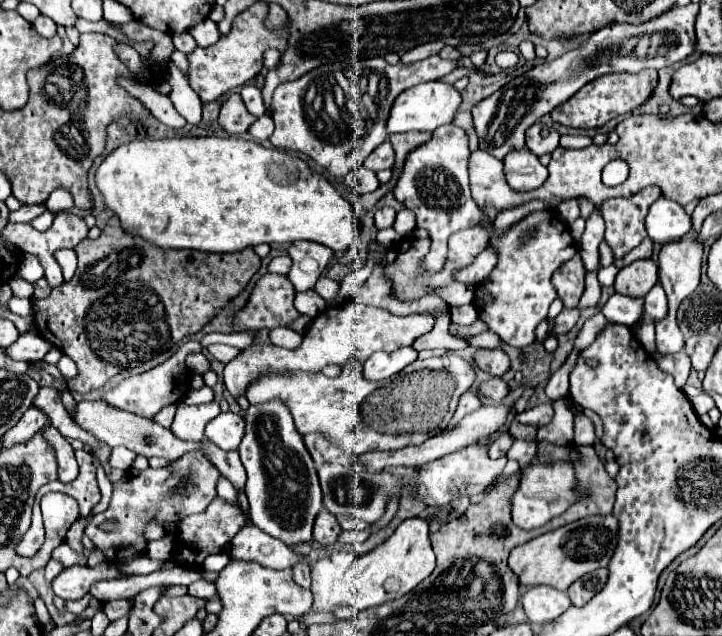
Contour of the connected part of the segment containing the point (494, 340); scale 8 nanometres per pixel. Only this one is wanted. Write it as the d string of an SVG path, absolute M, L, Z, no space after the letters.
M482 332L482 334L478 334L478 336L464 336L470 344L478 344L480 348L502 348L504 346L504 342L502 342L502 338L498 336L498 334L494 334L494 332Z

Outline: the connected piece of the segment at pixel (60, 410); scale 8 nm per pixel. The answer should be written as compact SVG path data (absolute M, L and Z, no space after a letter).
M40 388L38 396L34 398L34 406L40 408L48 416L50 424L54 428L58 428L60 434L64 434L66 438L82 440L90 448L98 446L98 440L92 434L88 434L86 430L80 430L80 426L70 418L70 414L66 412L66 408L62 404L62 392L58 388Z

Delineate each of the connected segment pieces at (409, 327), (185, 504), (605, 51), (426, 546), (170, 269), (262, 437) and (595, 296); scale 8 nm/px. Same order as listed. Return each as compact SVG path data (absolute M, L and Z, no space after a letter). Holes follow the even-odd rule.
M346 302L342 306L326 308L320 316L314 318L312 328L304 334L302 344L296 350L286 350L278 346L266 346L266 344L252 344L246 350L242 350L230 364L224 368L224 384L232 396L244 394L246 386L264 370L308 370L308 372L320 372L326 364L340 364L344 366L348 360L356 358L360 362L366 362L370 354L384 350L392 352L402 346L412 346L412 342L430 332L434 328L434 314L408 314L408 316L394 316L384 308L376 306L364 306L360 302Z
M188 454L186 458L180 458L178 462L172 462L168 468L148 468L148 470L130 470L124 478L114 482L112 502L106 512L94 516L86 528L84 534L94 542L96 548L100 548L106 554L106 560L112 562L112 556L116 560L122 560L124 556L134 556L146 552L146 538L144 528L150 520L156 520L158 524L172 522L176 524L180 516L188 514L200 514L206 510L206 506L216 498L216 482L220 472L204 458L204 454ZM114 520L116 528L112 532L100 530L100 522Z
M690 2L686 6L674 6L672 10L642 22L624 24L616 22L590 34L586 42L578 48L566 52L564 56L534 66L530 72L510 80L504 88L478 102L472 108L474 128L480 138L480 148L496 158L504 158L510 150L524 146L524 132L536 124L544 114L552 112L556 106L572 98L588 82L612 74L612 72L640 72L646 68L660 70L672 66L694 52L694 20L698 14L698 4Z
M408 518L404 520L396 532L376 546L372 552L360 556L344 578L344 588L340 592L338 604L348 604L354 610L364 610L372 606L380 606L390 600L396 600L410 590L414 590L426 576L434 570L434 552L430 546L430 520L424 518Z
M116 216L108 220L98 240L84 238L74 252L78 256L74 278L54 288L48 298L32 300L32 310L36 332L44 336L46 326L60 350L76 362L80 378L68 380L68 388L76 392L102 388L112 376L200 332L260 268L252 248L238 254L160 250L144 238L126 234Z
M264 402L262 406L248 406L244 420L246 420L246 432L244 432L238 452L248 474L246 496L248 496L248 506L250 506L250 520L262 532L270 534L272 538L278 538L288 548L296 548L300 544L310 542L314 518L322 508L322 492L320 492L314 462L310 458L310 452L304 446L302 434L294 426L288 406L284 406L284 402Z
M598 271L588 272L586 274L586 290L584 290L584 296L582 296L580 304L578 304L578 308L580 308L580 310L582 310L582 308L588 308L588 306L596 306L596 304L598 304L598 300L600 300L602 286L600 286L600 282L598 282L596 274L598 274Z

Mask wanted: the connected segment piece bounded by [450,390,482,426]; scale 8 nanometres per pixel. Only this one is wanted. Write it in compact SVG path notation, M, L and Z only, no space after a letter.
M468 390L468 392L460 398L460 404L458 404L458 408L456 408L456 414L454 414L454 418L452 418L450 426L452 426L452 424L456 424L458 420L462 420L468 412L478 410L480 406L482 406L482 400L480 400L480 396L476 394L476 390Z

